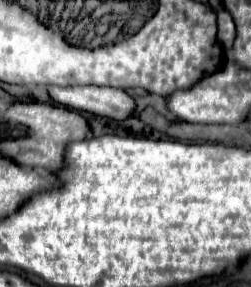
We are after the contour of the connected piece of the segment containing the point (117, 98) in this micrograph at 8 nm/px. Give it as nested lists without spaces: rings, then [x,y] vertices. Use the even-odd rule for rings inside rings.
[[[81,85],[81,87],[47,87],[53,101],[75,111],[87,111],[101,117],[123,121],[135,113],[135,99],[121,89]]]

